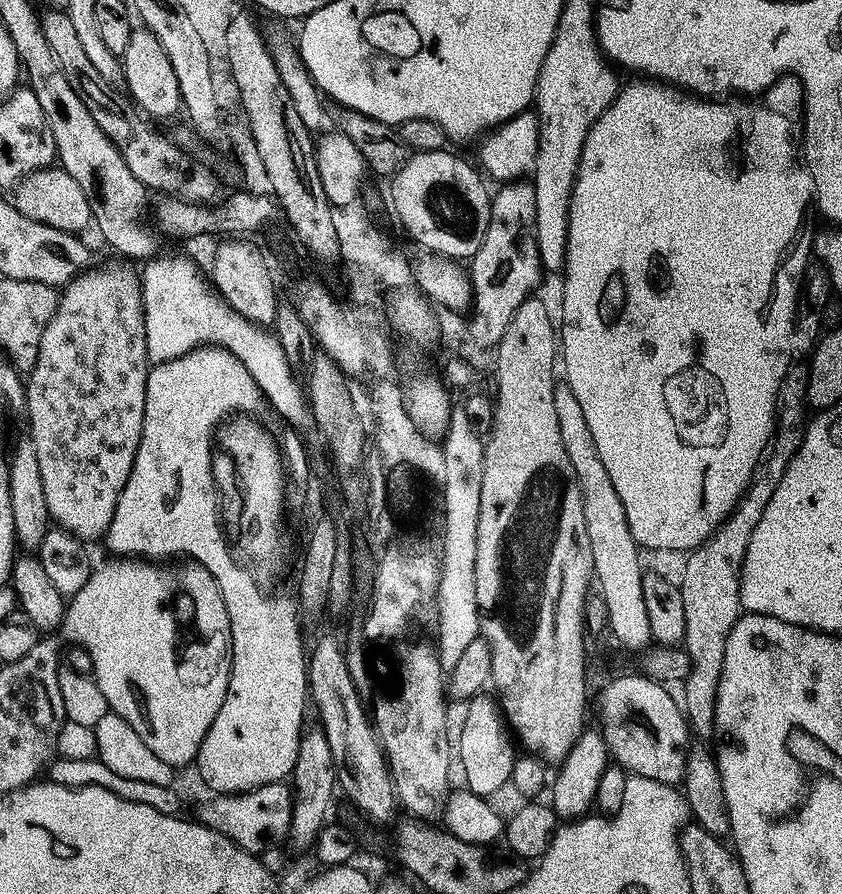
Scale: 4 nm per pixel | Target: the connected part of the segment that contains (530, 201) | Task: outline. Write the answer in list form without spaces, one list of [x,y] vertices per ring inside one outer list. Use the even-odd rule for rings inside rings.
[[[527,179],[513,180],[511,183],[501,183],[498,190],[492,196],[492,205],[490,206],[490,222],[486,226],[486,238],[482,238],[482,246],[478,246],[478,250],[473,254],[470,261],[470,275],[472,277],[472,307],[470,309],[470,317],[472,321],[468,324],[468,336],[480,348],[495,349],[499,344],[502,334],[506,334],[506,326],[510,326],[510,318],[514,318],[514,310],[518,310],[518,306],[522,306],[522,302],[526,302],[533,295],[532,292],[540,284],[540,276],[545,275],[544,267],[540,261],[538,254],[538,242],[536,241],[536,207],[534,206],[534,186]]]

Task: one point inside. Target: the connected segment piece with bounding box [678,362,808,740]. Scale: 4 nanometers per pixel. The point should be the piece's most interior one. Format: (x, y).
(710, 587)

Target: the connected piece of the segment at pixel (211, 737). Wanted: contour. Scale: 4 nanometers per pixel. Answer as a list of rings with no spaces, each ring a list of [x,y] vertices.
[[[203,346],[194,349],[190,353],[182,354],[181,357],[174,358],[172,361],[162,361],[153,363],[148,369],[146,378],[146,414],[144,415],[144,426],[142,428],[142,442],[138,446],[138,454],[134,458],[134,466],[130,470],[130,478],[118,498],[118,506],[114,510],[114,518],[110,522],[107,532],[104,533],[103,543],[108,543],[108,548],[113,557],[116,558],[147,558],[152,562],[168,562],[171,556],[188,556],[189,561],[201,564],[210,572],[216,580],[216,585],[220,587],[222,598],[226,602],[226,610],[230,614],[230,634],[232,635],[232,673],[228,679],[228,693],[206,734],[206,738],[200,747],[200,753],[196,755],[195,767],[200,767],[200,776],[212,787],[211,791],[216,794],[226,792],[249,792],[252,788],[266,786],[283,781],[291,777],[295,770],[295,760],[298,758],[299,742],[304,722],[304,700],[309,699],[308,685],[308,666],[306,663],[306,652],[304,654],[304,640],[300,637],[300,618],[298,604],[290,595],[288,596],[267,596],[262,589],[256,585],[256,580],[243,568],[236,564],[232,557],[232,552],[228,549],[228,540],[224,537],[224,528],[220,525],[220,500],[216,497],[216,480],[212,477],[212,444],[214,448],[214,436],[212,440],[212,427],[216,423],[227,421],[237,414],[251,414],[253,417],[263,417],[263,412],[268,412],[269,403],[265,399],[258,383],[250,376],[246,367],[224,348]]]

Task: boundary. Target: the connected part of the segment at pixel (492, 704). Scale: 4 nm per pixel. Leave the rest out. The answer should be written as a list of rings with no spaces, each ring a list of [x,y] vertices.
[[[479,694],[467,701],[468,709],[460,724],[460,748],[458,744],[458,768],[464,771],[463,783],[474,794],[485,798],[495,797],[495,792],[511,781],[512,767],[518,755],[517,749],[512,749],[514,740],[504,713],[500,711],[499,703],[489,696]]]

